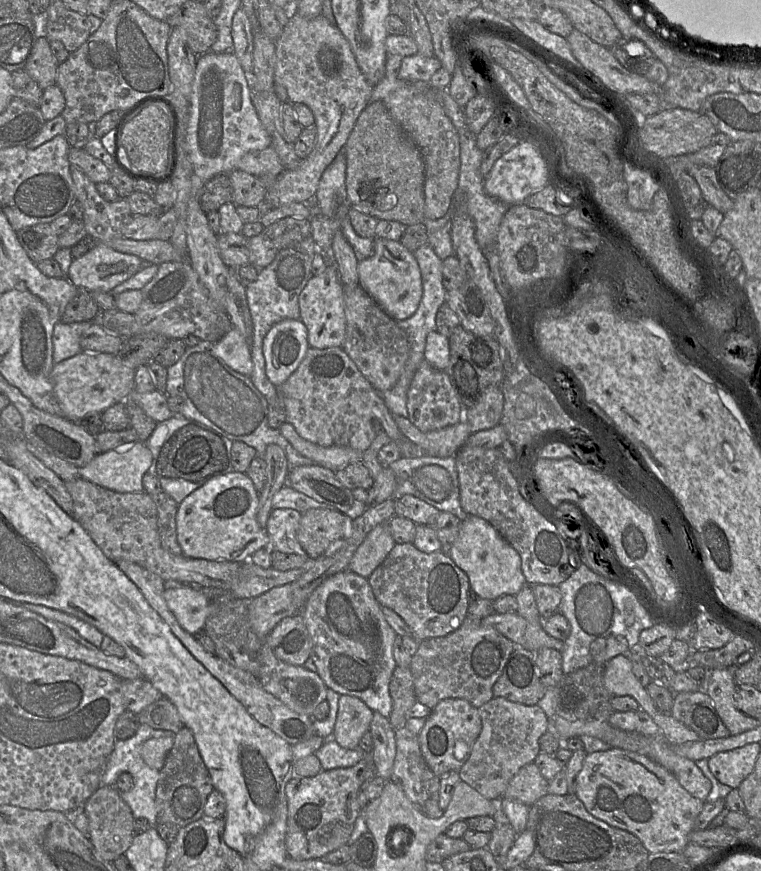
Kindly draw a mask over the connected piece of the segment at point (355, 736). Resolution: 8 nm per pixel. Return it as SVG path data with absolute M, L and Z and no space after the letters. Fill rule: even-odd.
M340 695L338 705L332 738L345 749L355 749L370 729L373 711L361 699L350 695Z

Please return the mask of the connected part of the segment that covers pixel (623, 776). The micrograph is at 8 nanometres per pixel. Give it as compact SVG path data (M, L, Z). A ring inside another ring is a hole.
M613 747L587 754L575 780L575 794L591 815L634 834L649 853L682 852L689 843L689 835L695 829L695 821L705 803L692 796L674 774L649 757Z

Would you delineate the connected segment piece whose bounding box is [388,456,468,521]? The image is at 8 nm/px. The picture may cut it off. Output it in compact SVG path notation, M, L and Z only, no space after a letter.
M423 456L419 458L404 458L388 465L396 477L396 496L412 495L437 508L440 512L449 512L457 516L460 521L468 514L463 510L460 502L460 488L455 456L438 458Z

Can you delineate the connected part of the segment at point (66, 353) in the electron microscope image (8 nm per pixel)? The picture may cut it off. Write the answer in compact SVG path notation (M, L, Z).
M92 322L63 323L55 324L52 333L53 364L71 358L82 351L80 336Z

